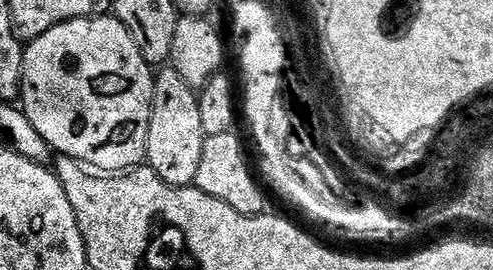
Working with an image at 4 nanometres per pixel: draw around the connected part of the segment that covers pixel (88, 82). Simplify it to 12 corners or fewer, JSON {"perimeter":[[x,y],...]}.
{"perimeter":[[117,16],[24,46],[50,150],[142,164],[155,73]]}

